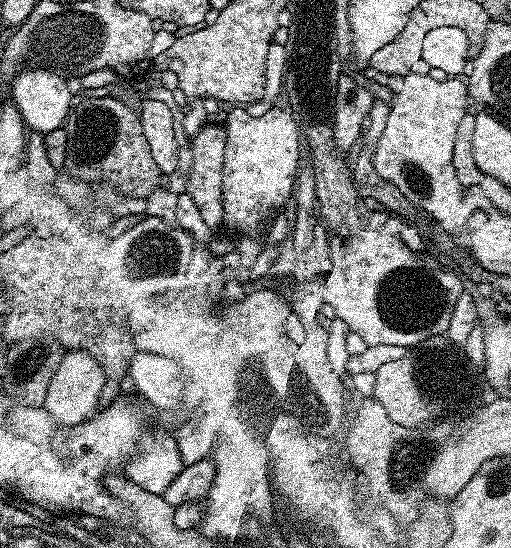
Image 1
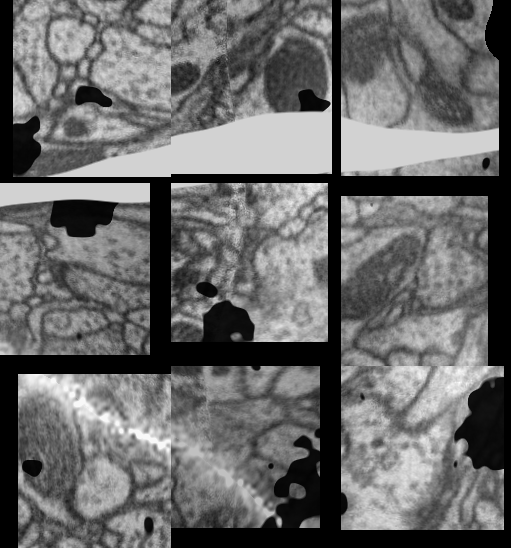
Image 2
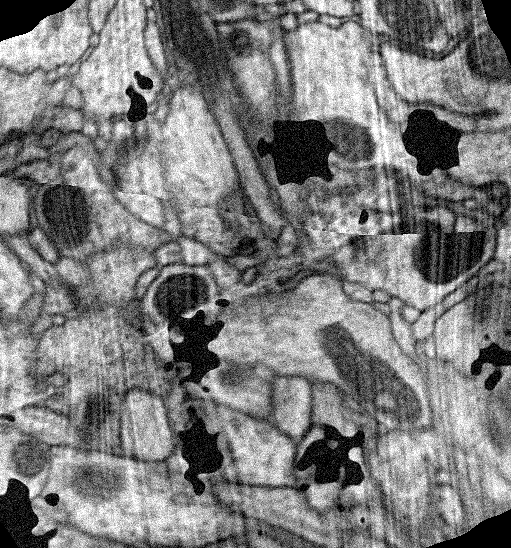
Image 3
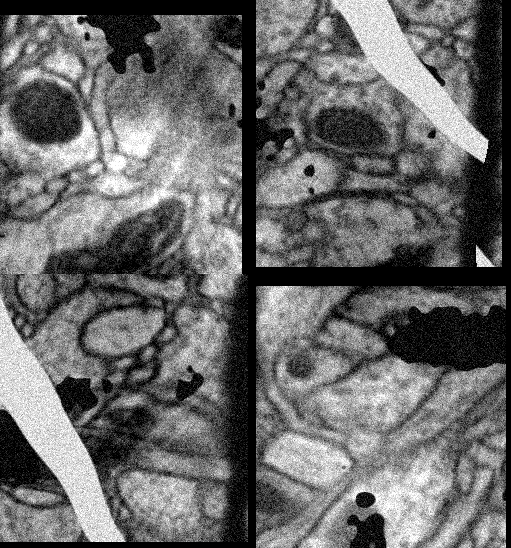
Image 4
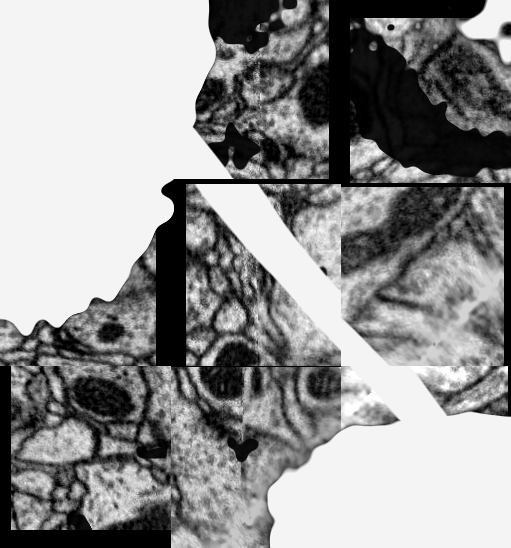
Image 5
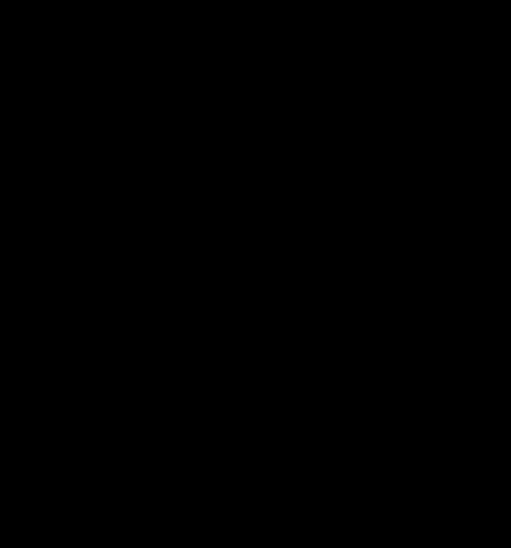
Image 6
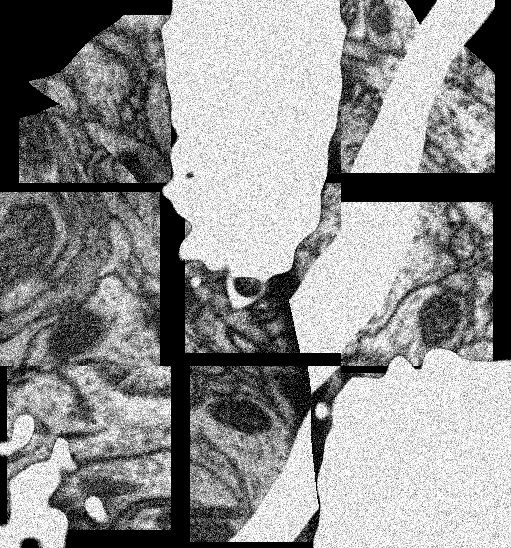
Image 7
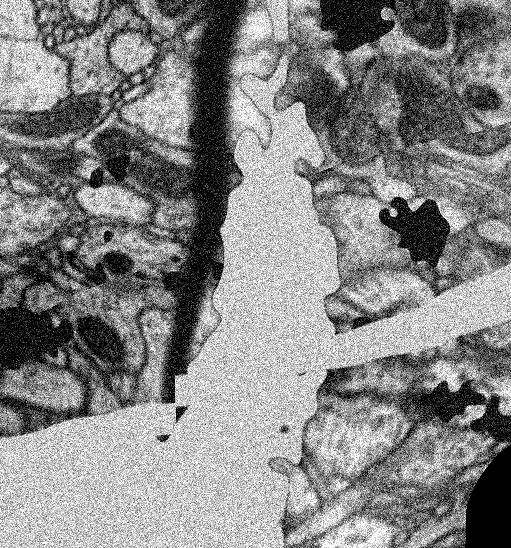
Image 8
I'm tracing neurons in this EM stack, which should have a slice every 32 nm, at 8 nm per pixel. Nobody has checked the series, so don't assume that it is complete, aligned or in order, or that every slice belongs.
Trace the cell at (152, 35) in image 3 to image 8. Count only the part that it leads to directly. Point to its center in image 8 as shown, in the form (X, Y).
(25, 187)

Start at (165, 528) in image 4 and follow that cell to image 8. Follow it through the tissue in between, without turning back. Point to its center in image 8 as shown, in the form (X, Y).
(107, 200)

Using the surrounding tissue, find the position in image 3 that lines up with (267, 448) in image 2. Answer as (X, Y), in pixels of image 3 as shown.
(130, 405)

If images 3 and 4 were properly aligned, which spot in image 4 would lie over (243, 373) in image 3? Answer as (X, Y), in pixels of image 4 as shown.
(299, 356)

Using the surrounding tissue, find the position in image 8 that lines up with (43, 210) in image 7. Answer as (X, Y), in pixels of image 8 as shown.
(481, 152)

